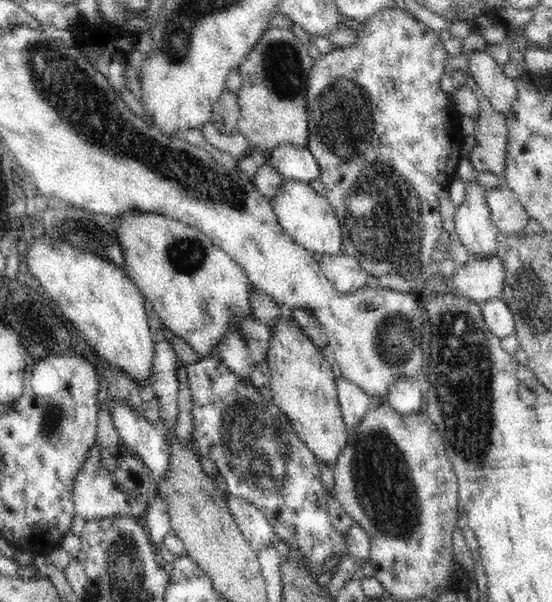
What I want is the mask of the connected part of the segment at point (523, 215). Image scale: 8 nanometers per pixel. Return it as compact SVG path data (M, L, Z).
M503 182L499 187L484 192L485 206L497 231L502 234L520 232L528 224L529 216L514 191Z

